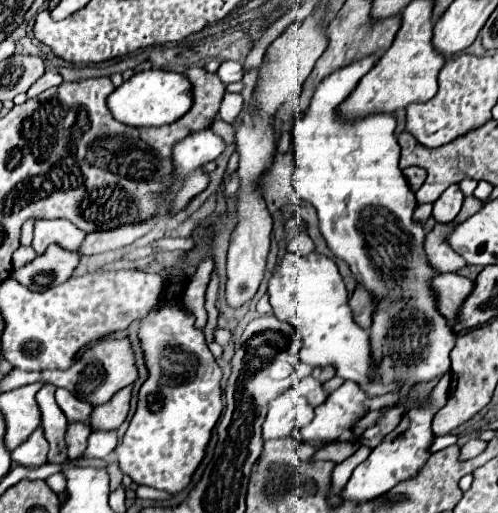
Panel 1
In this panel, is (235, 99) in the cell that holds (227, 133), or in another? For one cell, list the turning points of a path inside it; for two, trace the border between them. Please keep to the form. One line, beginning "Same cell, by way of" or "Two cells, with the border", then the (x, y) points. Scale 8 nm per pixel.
Two cells, with the border (218, 118), (221, 118), (224, 121), (224, 124), (229, 124), (233, 126)

